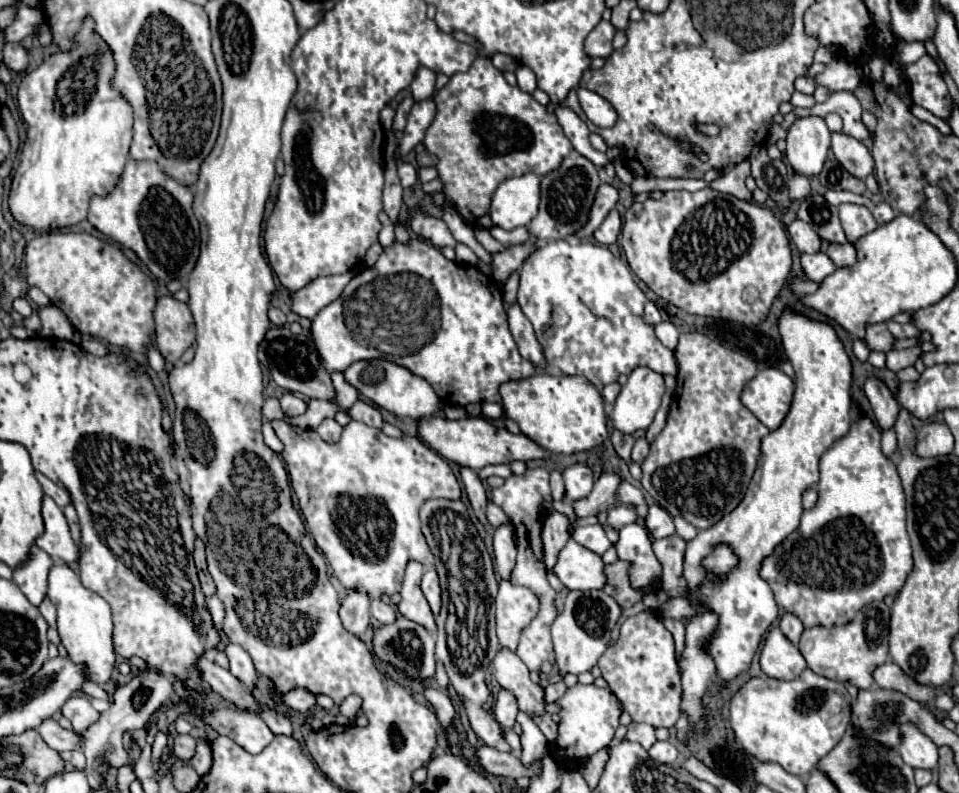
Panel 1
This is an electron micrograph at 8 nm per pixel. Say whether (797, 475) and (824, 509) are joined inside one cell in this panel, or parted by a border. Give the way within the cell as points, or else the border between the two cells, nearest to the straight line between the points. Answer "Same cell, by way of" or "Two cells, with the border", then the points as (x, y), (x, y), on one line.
Two cells, with the border (815, 486), (819, 483), (820, 478), (820, 459), (829, 448), (832, 448), (832, 445), (837, 440), (840, 440), (849, 433), (852, 420)

